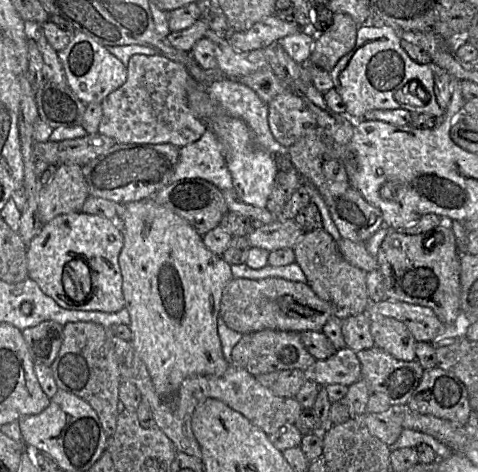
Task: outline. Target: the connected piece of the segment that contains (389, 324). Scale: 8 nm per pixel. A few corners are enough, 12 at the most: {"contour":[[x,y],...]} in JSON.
{"contour":[[370,315],[375,347],[400,361],[416,360],[404,323]]}

